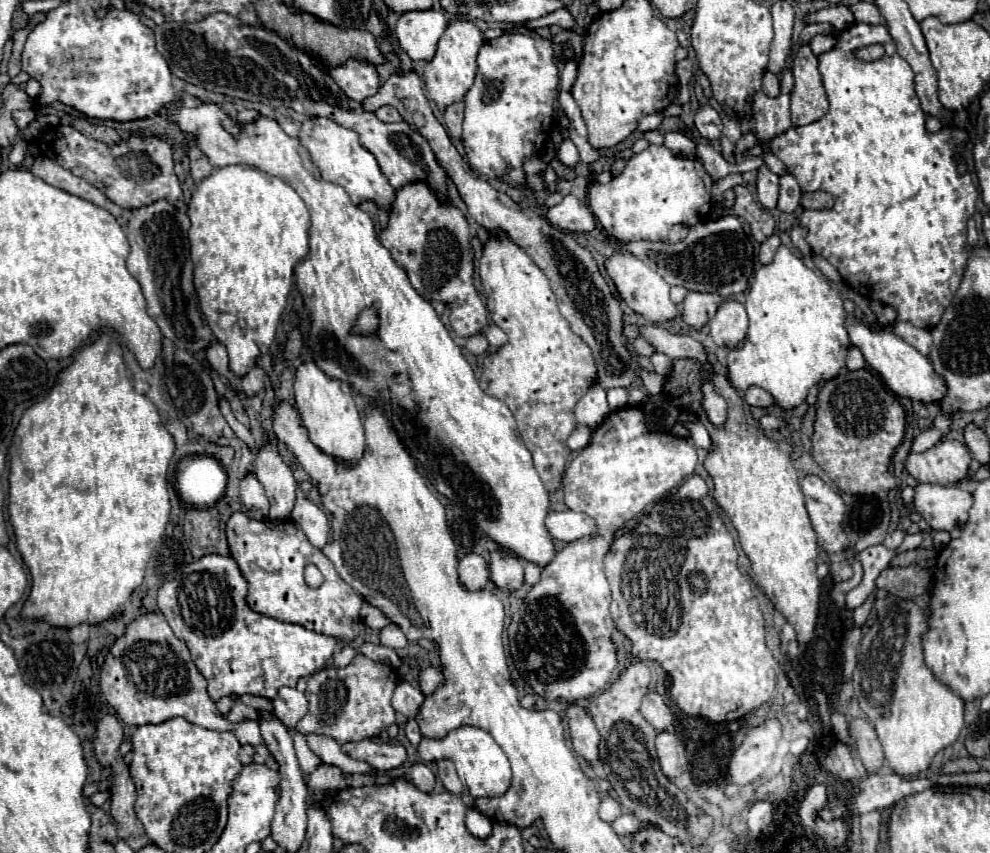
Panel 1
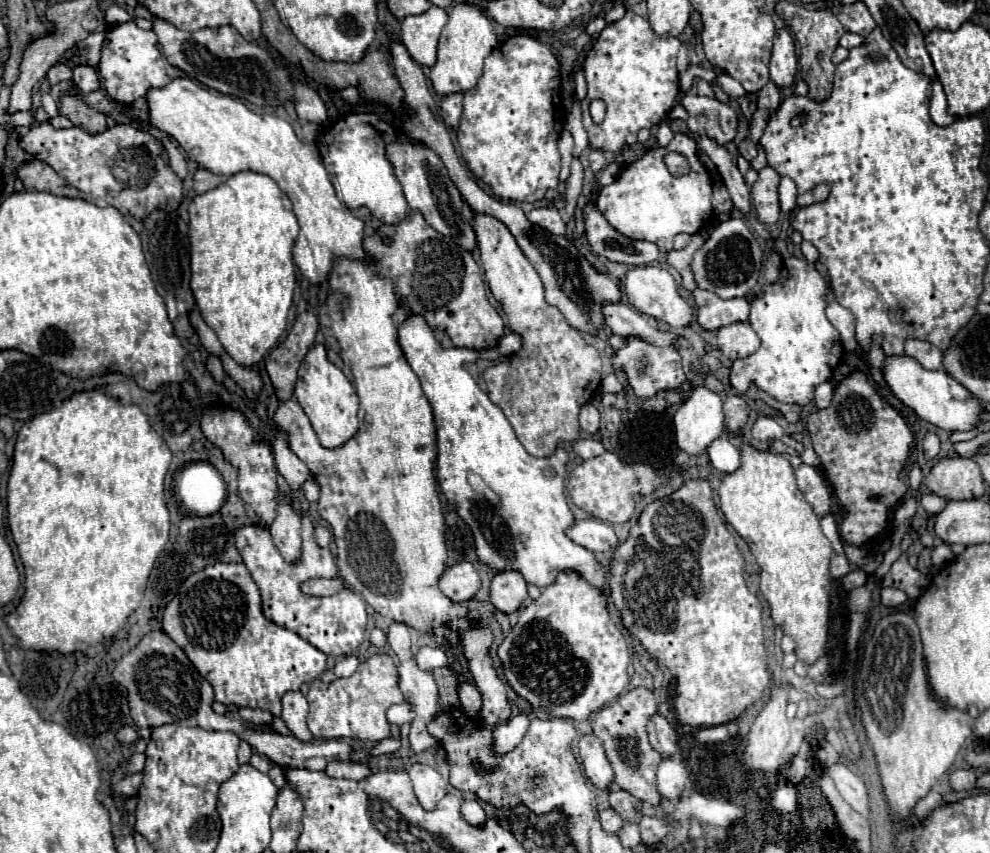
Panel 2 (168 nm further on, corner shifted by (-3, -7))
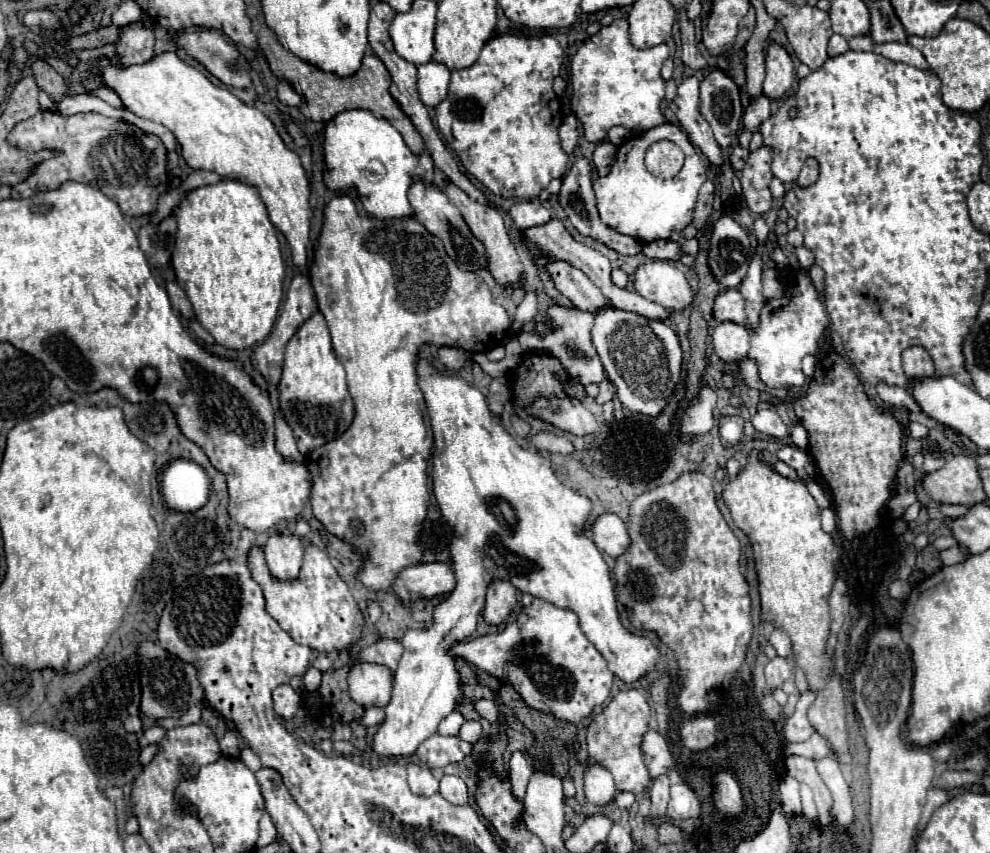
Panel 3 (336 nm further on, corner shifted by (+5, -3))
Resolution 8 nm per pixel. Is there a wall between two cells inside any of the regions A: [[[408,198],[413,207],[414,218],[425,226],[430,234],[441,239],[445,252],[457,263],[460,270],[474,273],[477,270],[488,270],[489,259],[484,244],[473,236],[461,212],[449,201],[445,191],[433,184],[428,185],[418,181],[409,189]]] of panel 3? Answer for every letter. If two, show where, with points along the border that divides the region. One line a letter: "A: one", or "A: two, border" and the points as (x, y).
A: one

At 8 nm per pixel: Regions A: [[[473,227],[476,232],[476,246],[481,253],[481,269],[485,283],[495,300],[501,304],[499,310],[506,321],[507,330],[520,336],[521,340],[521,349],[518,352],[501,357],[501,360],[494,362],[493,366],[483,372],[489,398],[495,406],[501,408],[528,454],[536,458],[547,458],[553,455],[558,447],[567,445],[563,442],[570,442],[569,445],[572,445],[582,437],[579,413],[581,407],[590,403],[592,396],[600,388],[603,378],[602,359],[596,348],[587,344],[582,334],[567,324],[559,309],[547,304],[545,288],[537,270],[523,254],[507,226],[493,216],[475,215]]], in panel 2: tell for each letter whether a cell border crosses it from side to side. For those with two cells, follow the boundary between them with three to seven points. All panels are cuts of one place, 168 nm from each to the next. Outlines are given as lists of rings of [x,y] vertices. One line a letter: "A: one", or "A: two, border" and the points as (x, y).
A: one

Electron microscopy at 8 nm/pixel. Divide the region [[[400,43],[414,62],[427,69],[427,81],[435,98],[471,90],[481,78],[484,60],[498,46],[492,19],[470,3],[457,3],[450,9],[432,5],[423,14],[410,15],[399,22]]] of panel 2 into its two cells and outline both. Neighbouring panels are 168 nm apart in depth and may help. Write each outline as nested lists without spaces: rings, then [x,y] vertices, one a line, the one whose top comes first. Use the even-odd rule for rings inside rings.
[[[457,3],[448,9],[448,21],[441,31],[437,61],[427,72],[427,81],[435,98],[471,90],[481,78],[484,60],[498,46],[500,37],[494,32],[492,19],[470,3]]]
[[[432,5],[423,14],[410,15],[399,22],[400,43],[414,62],[429,70],[436,64],[441,31],[448,21],[448,9]]]

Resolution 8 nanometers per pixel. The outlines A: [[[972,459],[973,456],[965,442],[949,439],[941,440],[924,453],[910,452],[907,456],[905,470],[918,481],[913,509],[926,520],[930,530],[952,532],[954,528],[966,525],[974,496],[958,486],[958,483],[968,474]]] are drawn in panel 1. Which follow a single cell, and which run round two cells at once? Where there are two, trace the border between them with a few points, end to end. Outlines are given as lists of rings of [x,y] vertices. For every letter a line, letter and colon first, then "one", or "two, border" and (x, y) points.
A: two, border (918, 484), (922, 482), (957, 485)

